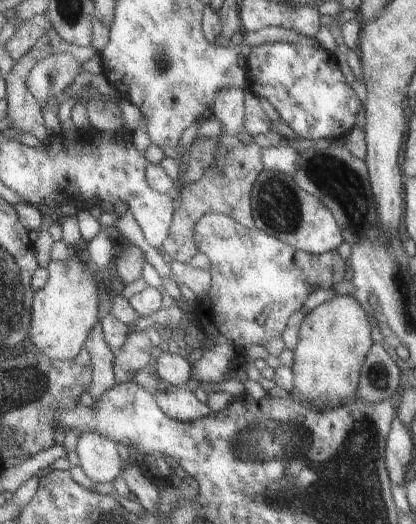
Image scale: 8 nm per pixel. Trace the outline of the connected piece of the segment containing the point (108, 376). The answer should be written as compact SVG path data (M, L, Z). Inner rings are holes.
M99 322L91 332L86 347L94 358L94 384L89 392L93 397L100 399L119 383L116 375L117 353L109 344L102 322Z

